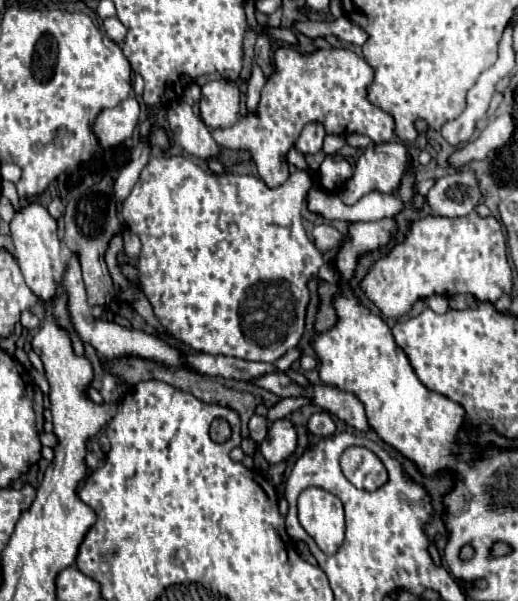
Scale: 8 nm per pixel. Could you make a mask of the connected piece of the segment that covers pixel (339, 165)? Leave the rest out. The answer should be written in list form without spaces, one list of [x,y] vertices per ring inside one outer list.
[[[330,155],[324,159],[324,163],[318,169],[320,185],[328,191],[338,191],[342,187],[342,183],[346,183],[346,179],[350,179],[350,175],[352,175],[350,163],[344,159],[334,159]]]

